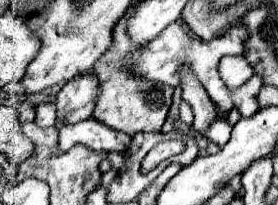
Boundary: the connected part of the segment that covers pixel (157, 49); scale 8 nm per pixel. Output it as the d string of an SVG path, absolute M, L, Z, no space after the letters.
M173 22L171 26L167 26L155 40L151 40L149 44L135 48L135 52L129 52L125 56L125 68L145 80L153 80L153 82L163 82L169 86L179 86L179 68L183 64L189 64L191 70L195 72L195 76L201 80L201 84L205 86L209 98L213 100L213 104L217 106L217 112L229 112L233 106L239 108L241 116L253 116L259 110L259 102L257 102L257 94L261 88L261 78L253 76L249 82L245 82L243 86L239 86L237 90L229 90L223 80L219 78L219 60L225 54L243 54L243 46L247 40L247 32L241 26L233 26L225 36L215 38L211 42L195 42L191 40L187 34L183 34L183 28L179 22Z

